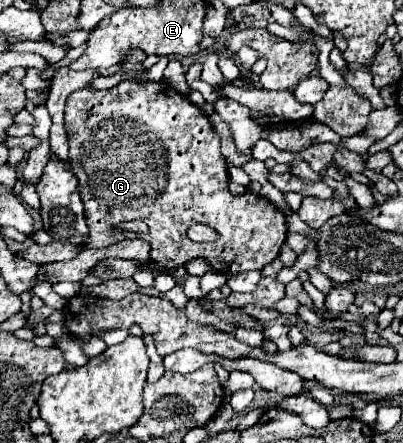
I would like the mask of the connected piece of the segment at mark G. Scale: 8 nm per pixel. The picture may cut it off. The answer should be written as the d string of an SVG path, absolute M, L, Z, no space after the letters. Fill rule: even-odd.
M135 82L119 84L111 92L83 88L73 92L65 104L65 130L69 136L69 164L79 180L79 194L85 204L85 220L89 226L89 238L83 244L87 248L103 248L127 238L141 238L149 242L149 262L161 270L171 272L193 258L205 258L215 272L239 274L247 270L263 270L279 256L287 238L285 214L277 210L263 196L233 196L227 186L227 162L219 150L219 136L213 130L207 114L195 106L187 96L175 90L167 82ZM143 220L149 226L147 234L123 234L111 228L119 222ZM191 224L205 224L213 228L219 238L215 242L195 244L187 238Z

